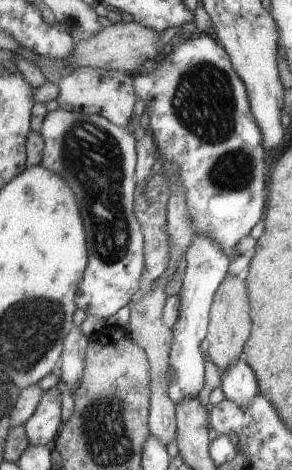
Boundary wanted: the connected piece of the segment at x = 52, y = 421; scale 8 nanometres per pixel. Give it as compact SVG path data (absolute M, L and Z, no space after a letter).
M56 386L43 391L32 415L23 423L29 445L45 445L60 427L60 396Z

